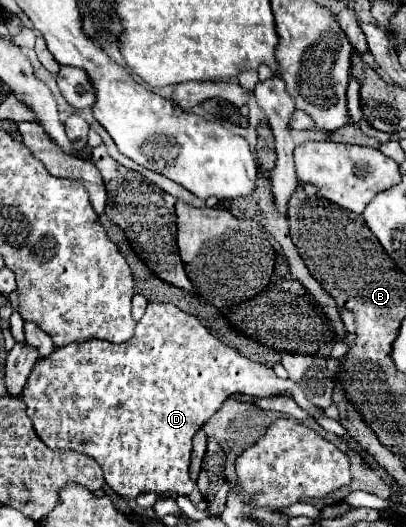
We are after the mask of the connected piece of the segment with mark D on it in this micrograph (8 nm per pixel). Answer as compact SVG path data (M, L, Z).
M149 303L145 315L135 327L133 337L127 343L113 345L107 341L91 339L85 343L69 343L57 347L47 359L39 359L23 391L27 403L27 415L39 439L51 449L73 449L77 453L91 455L103 469L107 485L121 497L135 499L139 493L175 493L189 495L195 481L189 477L191 439L203 427L203 423L219 411L229 395L273 397L291 393L295 403L309 411L309 415L329 433L349 439L343 425L325 415L313 403L305 399L303 389L289 381L279 379L271 367L255 363L235 349L221 343L211 335L197 317L181 311L171 303Z

